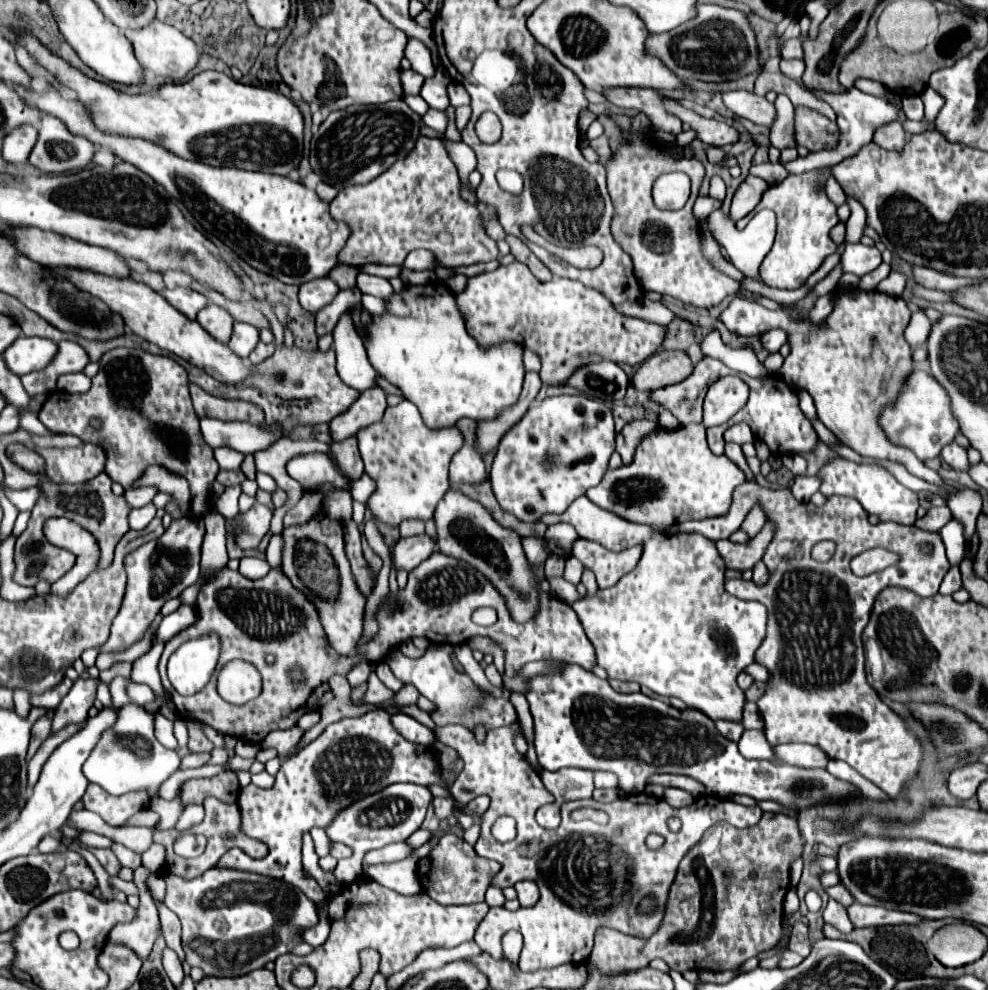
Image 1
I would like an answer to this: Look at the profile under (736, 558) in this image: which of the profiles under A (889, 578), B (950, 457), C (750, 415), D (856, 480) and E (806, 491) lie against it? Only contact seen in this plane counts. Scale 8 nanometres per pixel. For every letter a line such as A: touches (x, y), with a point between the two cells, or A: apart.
A: touches (770, 539)
B: apart
C: apart
D: apart
E: apart

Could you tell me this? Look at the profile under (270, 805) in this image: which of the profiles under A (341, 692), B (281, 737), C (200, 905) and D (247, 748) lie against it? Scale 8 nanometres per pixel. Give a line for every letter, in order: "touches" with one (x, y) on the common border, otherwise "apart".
A: touches (333, 722)
B: touches (290, 756)
C: touches (271, 877)
D: apart

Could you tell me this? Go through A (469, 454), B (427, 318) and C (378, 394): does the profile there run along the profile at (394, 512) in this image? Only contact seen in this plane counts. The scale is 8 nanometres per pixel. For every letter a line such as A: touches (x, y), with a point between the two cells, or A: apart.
A: touches (451, 460)
B: touches (423, 420)
C: touches (373, 422)

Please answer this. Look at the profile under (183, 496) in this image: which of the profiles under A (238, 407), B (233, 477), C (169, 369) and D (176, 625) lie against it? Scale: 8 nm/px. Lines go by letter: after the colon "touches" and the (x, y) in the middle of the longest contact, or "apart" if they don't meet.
A: apart
B: apart
C: touches (171, 471)
D: apart

